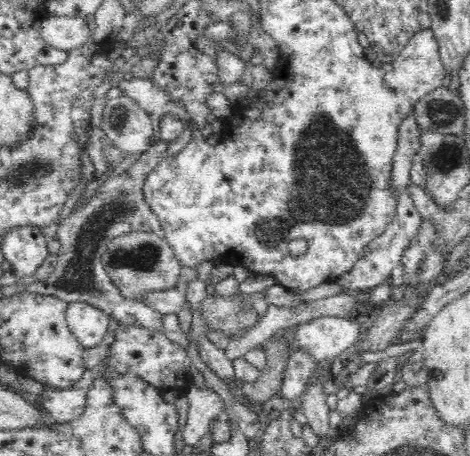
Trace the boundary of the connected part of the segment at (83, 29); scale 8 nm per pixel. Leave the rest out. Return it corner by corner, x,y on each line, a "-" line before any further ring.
46,16
42,36
46,43
61,50
81,47
91,38
92,27
83,19
71,16

